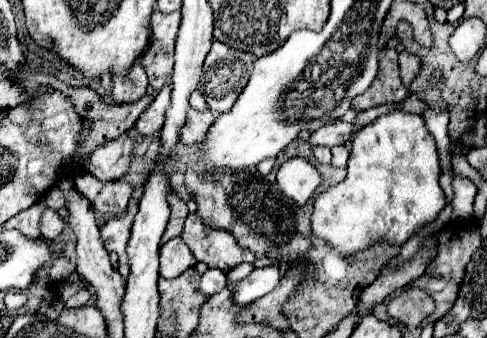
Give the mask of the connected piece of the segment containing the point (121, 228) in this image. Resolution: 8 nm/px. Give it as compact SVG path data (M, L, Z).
M136 188L132 194L132 208L128 210L126 216L114 216L110 218L102 228L100 228L100 236L104 240L104 246L108 250L114 250L120 256L120 268L118 272L126 278L128 276L128 258L126 258L126 244L128 244L128 236L130 236L130 226L136 214L136 206L138 206L138 198L140 198L140 190Z

